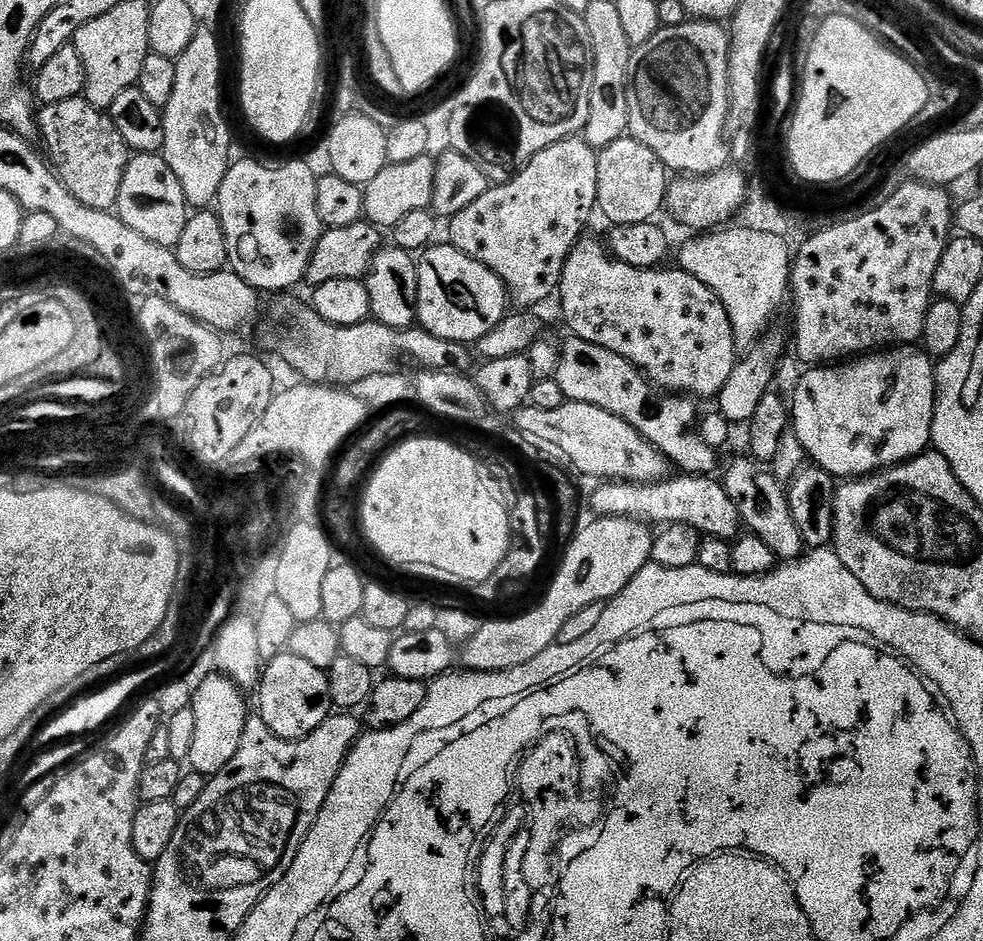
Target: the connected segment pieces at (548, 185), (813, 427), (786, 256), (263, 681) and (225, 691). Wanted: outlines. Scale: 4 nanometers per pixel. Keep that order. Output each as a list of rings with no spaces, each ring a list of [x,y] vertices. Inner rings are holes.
[[[579,135],[568,136],[562,142],[554,142],[554,146],[546,146],[546,150],[542,150],[538,154],[534,154],[534,158],[530,158],[530,162],[521,172],[515,173],[511,178],[500,182],[500,185],[489,187],[486,194],[482,194],[482,198],[478,198],[478,202],[470,202],[470,206],[466,206],[466,210],[458,210],[458,214],[454,214],[447,221],[448,236],[450,243],[462,250],[462,254],[466,254],[470,258],[474,258],[478,262],[482,262],[491,272],[498,274],[498,278],[503,282],[504,288],[509,294],[511,303],[516,306],[536,306],[532,304],[540,304],[548,295],[555,293],[560,286],[562,278],[562,270],[568,261],[568,255],[572,253],[572,248],[585,235],[584,227],[588,224],[592,212],[597,211],[596,195],[598,194],[598,152],[597,149],[590,147]]]
[[[892,346],[887,350],[877,350],[847,362],[837,362],[831,366],[812,366],[796,384],[796,393],[790,396],[790,428],[796,433],[798,442],[802,442],[804,455],[815,467],[826,470],[837,478],[857,478],[870,476],[884,468],[893,468],[896,464],[905,464],[908,460],[929,451],[932,443],[932,423],[936,409],[936,364],[933,357],[916,346]]]
[[[724,226],[693,236],[696,237],[680,248],[679,267],[714,290],[718,302],[726,306],[726,314],[730,314],[737,349],[741,353],[749,352],[759,340],[764,339],[770,328],[768,323],[789,299],[793,249],[788,249],[789,241],[778,234],[737,226]]]
[[[283,651],[263,665],[258,685],[260,708],[258,714],[266,726],[283,740],[301,740],[310,735],[333,711],[325,669],[313,666],[288,651]]]
[[[205,675],[202,686],[198,686],[191,706],[194,710],[196,728],[187,763],[191,771],[200,772],[206,778],[217,776],[222,766],[226,766],[226,762],[234,758],[238,750],[238,742],[242,742],[242,734],[246,730],[246,722],[250,715],[248,704],[244,701],[245,693],[241,688],[229,676],[215,675]]]

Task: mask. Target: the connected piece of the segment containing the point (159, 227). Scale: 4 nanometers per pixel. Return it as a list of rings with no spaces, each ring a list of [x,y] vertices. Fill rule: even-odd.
[[[142,152],[129,159],[115,211],[130,230],[138,230],[142,238],[150,238],[150,242],[158,242],[170,249],[175,249],[178,238],[182,238],[182,230],[186,230],[190,215],[180,181],[163,156],[154,152]]]

